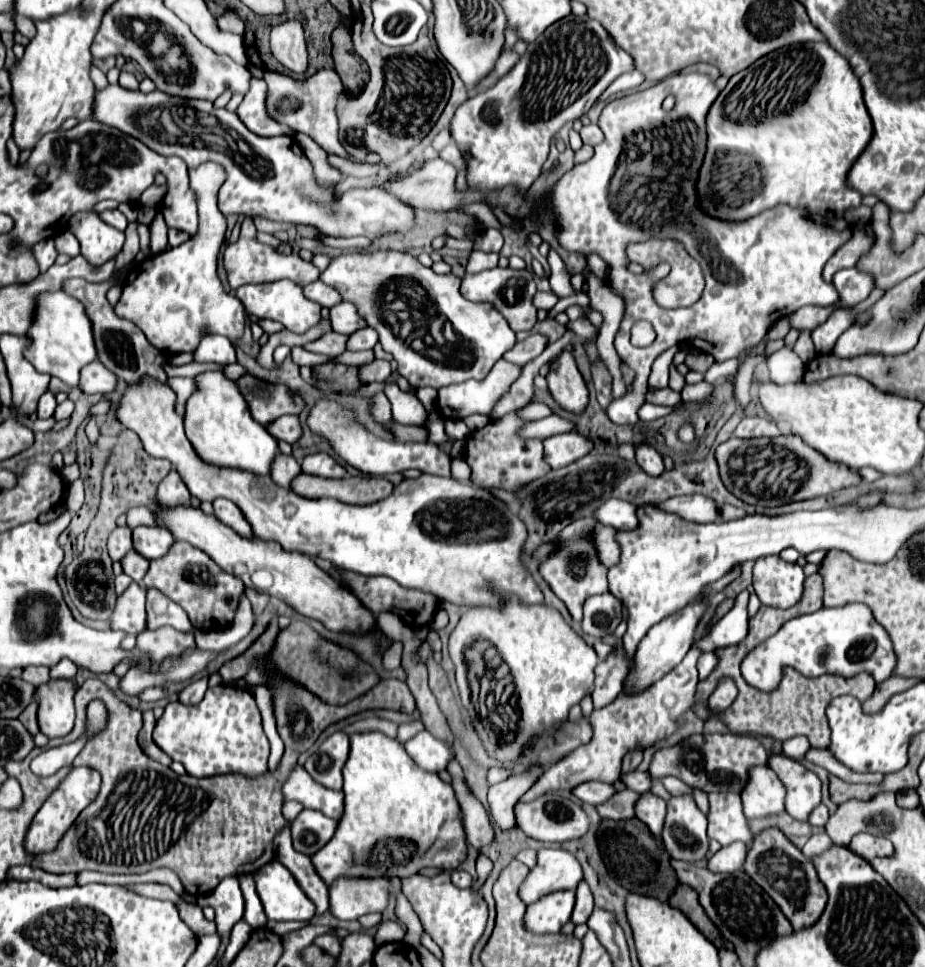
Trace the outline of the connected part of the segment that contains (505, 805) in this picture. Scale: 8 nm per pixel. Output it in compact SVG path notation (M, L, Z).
M532 767L522 775L508 777L502 783L488 787L488 805L492 811L492 819L500 829L514 827L514 805L520 801L520 797L534 785L534 781L542 775L540 767Z

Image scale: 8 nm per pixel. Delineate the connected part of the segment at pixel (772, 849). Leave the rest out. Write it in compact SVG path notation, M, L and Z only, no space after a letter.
M768 827L754 835L754 841L746 853L744 871L774 899L794 929L810 927L822 915L822 909L826 907L826 889L820 883L810 859L806 859L780 829Z

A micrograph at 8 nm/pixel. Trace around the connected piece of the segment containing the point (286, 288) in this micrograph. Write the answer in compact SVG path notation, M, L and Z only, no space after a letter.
M280 279L280 281L272 281L272 283L260 283L260 285L242 285L236 291L236 295L244 303L248 315L254 315L258 319L278 321L292 333L306 333L310 327L314 327L320 321L322 305L306 299L302 293L302 287L294 281Z

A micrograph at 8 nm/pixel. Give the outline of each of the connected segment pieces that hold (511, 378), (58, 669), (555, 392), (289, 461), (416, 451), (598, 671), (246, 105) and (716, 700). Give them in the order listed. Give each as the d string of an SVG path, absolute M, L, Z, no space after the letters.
M500 359L498 365L494 365L494 369L488 373L488 377L484 381L464 381L464 383L456 383L456 385L438 389L438 409L440 409L442 417L464 419L472 413L488 415L492 411L492 407L510 391L512 383L520 377L520 371L522 371L522 367L508 363L506 359Z
M64 659L64 661L60 661L58 665L54 665L54 667L50 669L50 677L52 677L52 679L74 679L76 671L78 671L76 665L74 665L72 661Z
M562 351L546 375L552 397L568 411L580 413L588 405L588 389L570 351Z
M278 453L272 461L272 469L270 469L270 477L274 483L278 483L280 487L290 487L290 481L300 475L300 465L296 463L296 459L292 455L282 455Z
M318 401L318 405L310 411L308 427L328 439L334 447L334 451L352 467L366 475L388 475L388 473L402 473L406 469L418 469L422 473L438 475L438 477L450 477L450 455L444 453L440 447L432 443L394 443L384 441L368 433L364 427L360 427L350 411L340 409L334 401Z
M622 645L614 647L614 653L610 653L610 657L606 657L604 661L600 661L594 669L594 693L592 693L592 701L594 701L594 709L602 709L606 705L610 705L622 691L622 683L626 679L626 651L622 649Z
M252 77L250 79L250 89L244 95L242 103L236 109L236 115L240 117L240 121L256 135L262 137L272 137L272 135L292 135L294 131L290 131L290 127L276 123L274 119L270 121L266 107L264 107L264 99L266 99L266 83L262 79Z
M723 678L719 683L718 687L714 689L714 693L710 695L708 699L708 707L712 711L722 711L722 709L728 709L734 700L736 699L736 685L730 678Z

